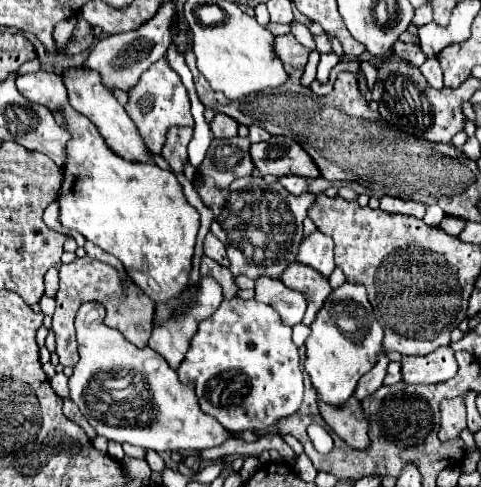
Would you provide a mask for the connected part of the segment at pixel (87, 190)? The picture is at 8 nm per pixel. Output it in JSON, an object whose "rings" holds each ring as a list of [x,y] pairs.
{"rings":[[[53,72],[23,74],[17,78],[19,92],[51,110],[63,110],[71,140],[63,166],[63,184],[59,190],[61,224],[75,228],[101,250],[119,258],[133,284],[155,304],[183,298],[183,304],[171,310],[181,316],[189,310],[199,286],[191,286],[191,260],[199,230],[199,212],[185,200],[173,172],[141,162],[127,162],[113,154],[97,128],[67,104],[67,92],[61,76]]]}

